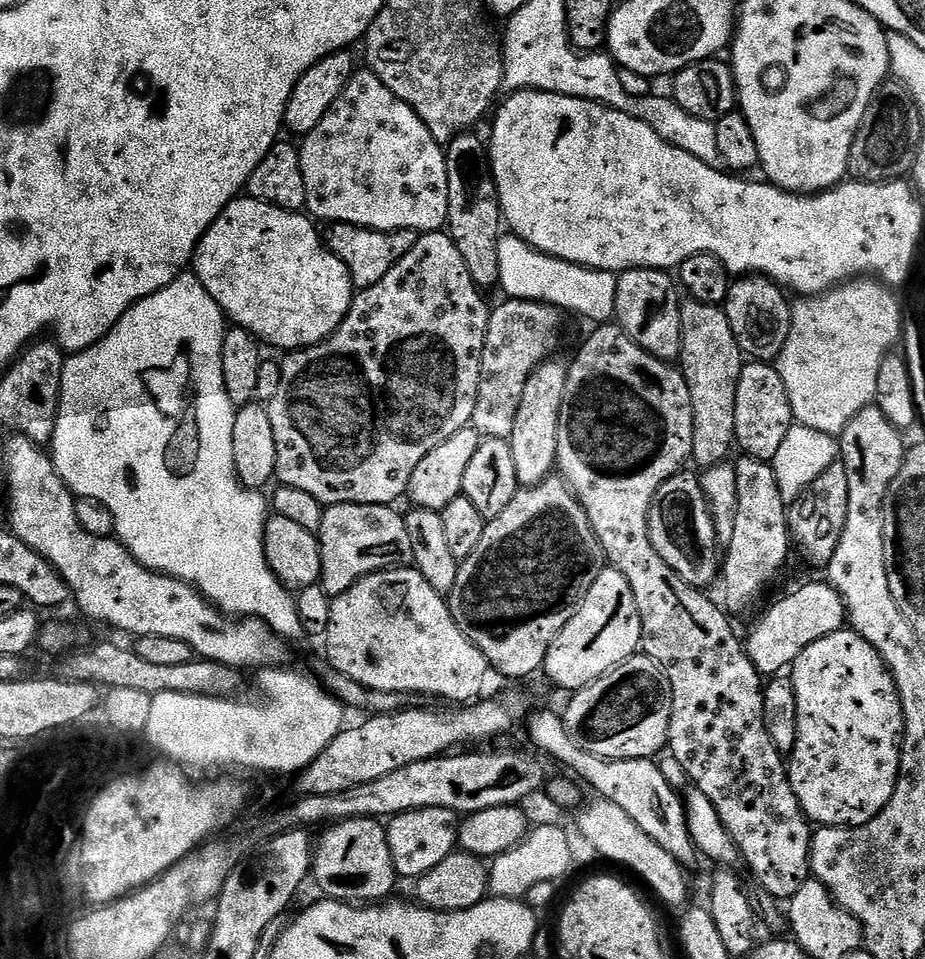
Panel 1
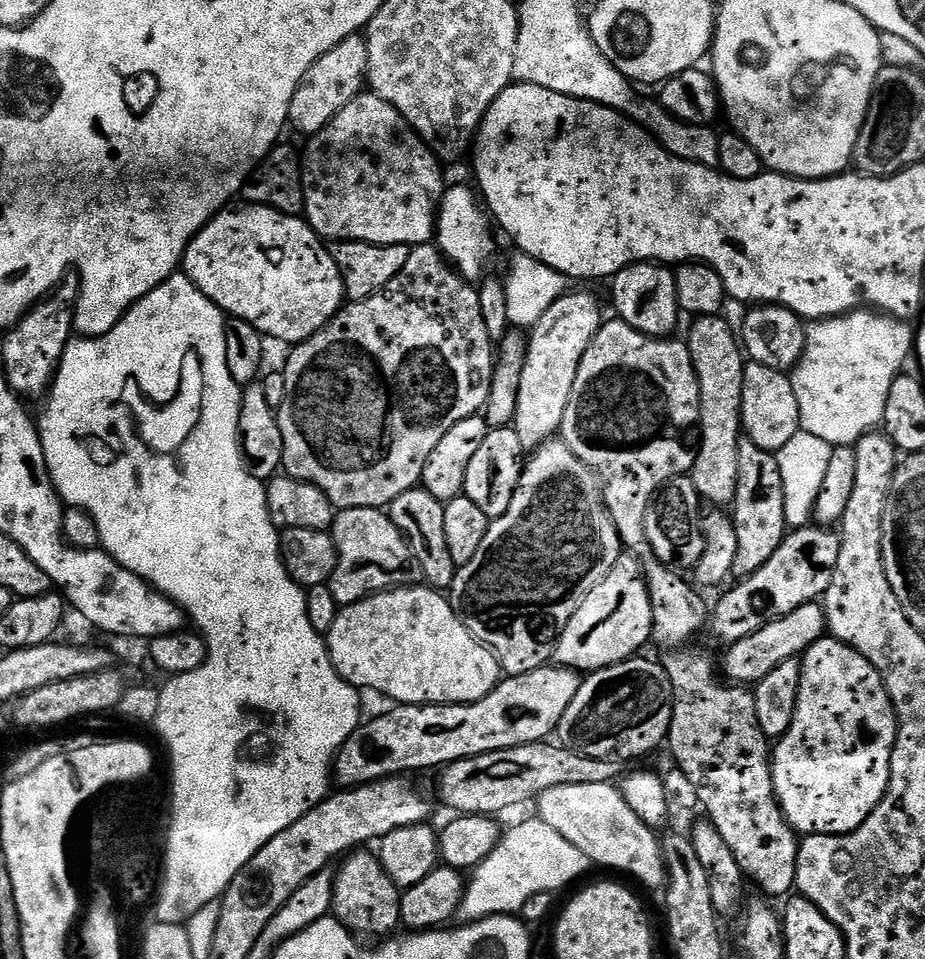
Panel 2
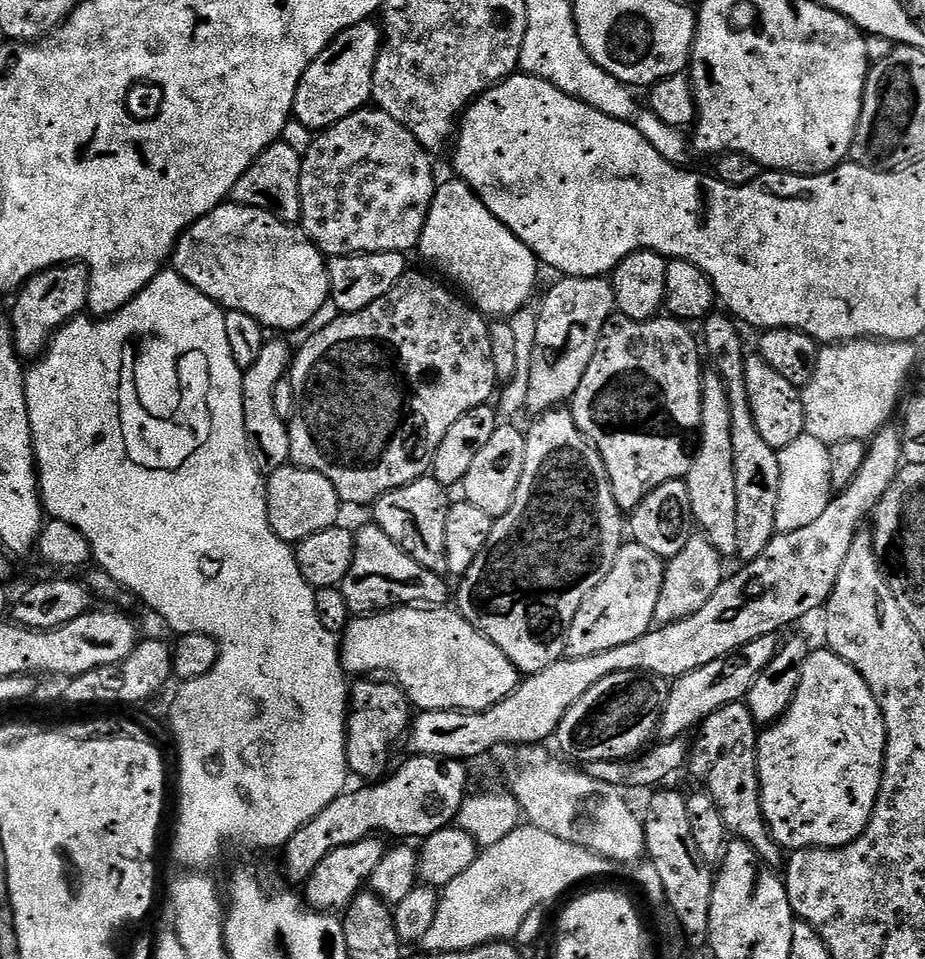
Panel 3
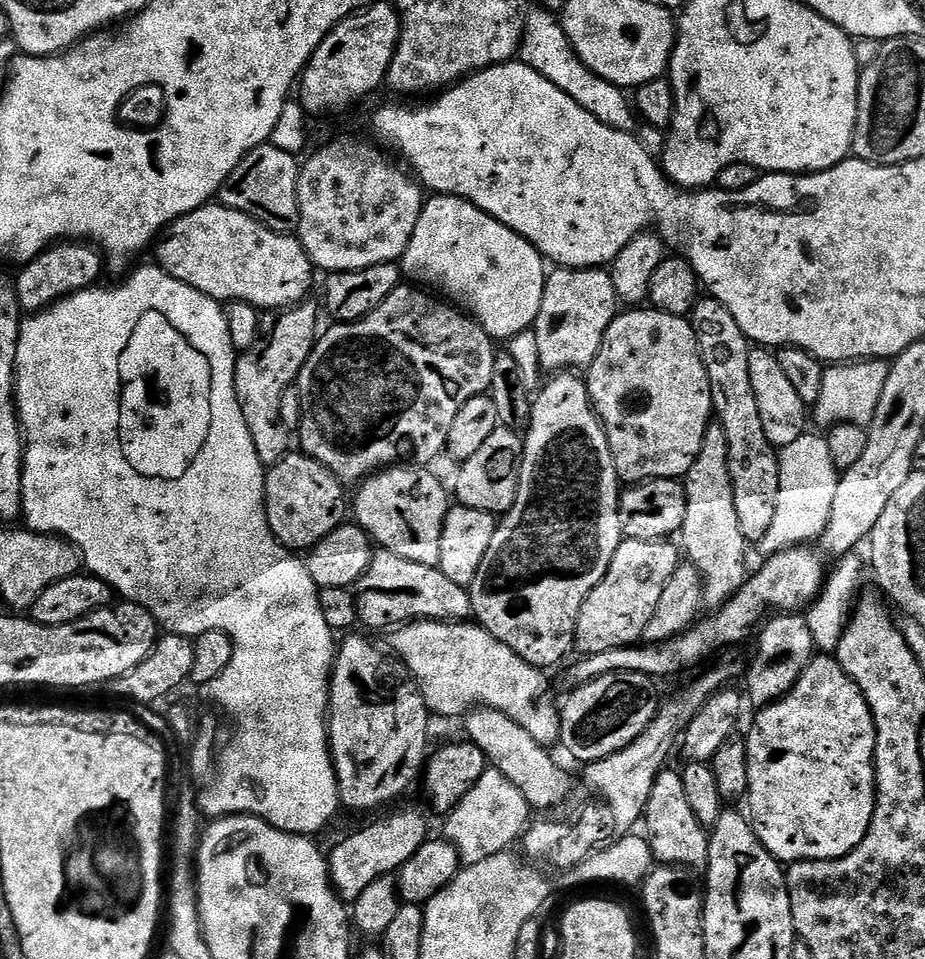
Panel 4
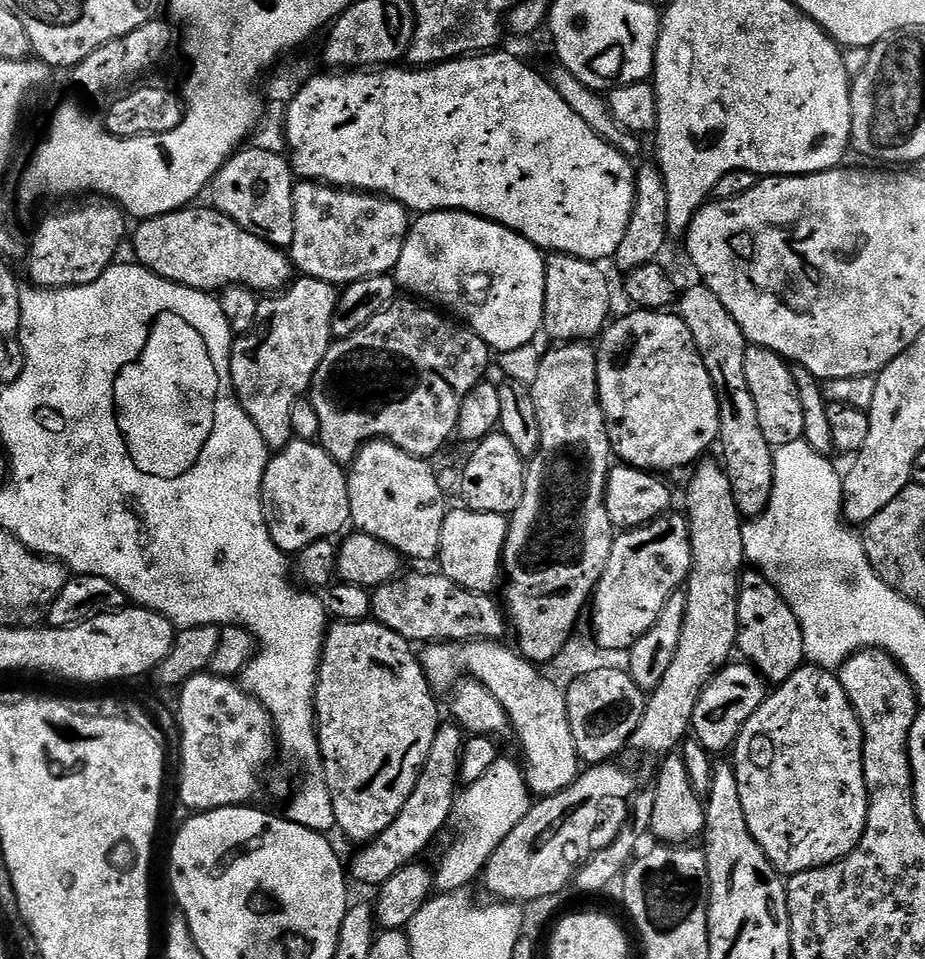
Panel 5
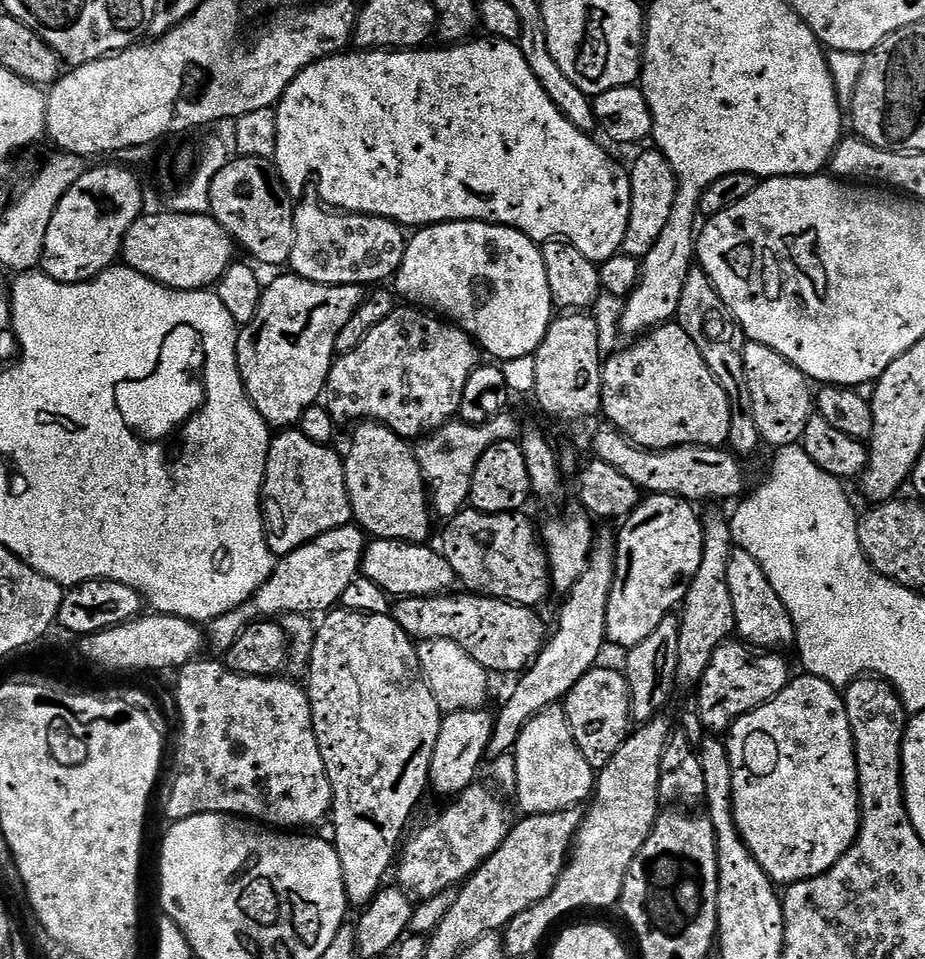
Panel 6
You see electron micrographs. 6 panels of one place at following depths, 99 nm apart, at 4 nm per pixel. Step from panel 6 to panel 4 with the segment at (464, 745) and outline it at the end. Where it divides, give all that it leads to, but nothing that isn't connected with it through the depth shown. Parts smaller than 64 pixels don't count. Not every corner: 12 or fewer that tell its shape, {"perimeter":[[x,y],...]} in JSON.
{"perimeter":[[396,812],[327,853],[341,901],[355,902],[429,839],[420,812]]}

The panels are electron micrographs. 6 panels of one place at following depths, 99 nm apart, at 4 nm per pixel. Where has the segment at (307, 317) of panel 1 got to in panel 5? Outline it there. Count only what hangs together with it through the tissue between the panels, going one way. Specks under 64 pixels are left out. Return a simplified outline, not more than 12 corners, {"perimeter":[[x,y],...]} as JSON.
{"perimeter":[[211,206],[141,220],[135,263],[209,294],[276,294],[287,251]]}

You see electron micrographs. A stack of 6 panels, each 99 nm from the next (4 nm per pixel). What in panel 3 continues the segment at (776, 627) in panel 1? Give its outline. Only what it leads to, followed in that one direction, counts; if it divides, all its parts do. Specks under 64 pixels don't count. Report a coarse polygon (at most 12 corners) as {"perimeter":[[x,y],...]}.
{"perimeter":[[754,638],[671,681],[659,739],[679,740],[741,703],[770,666]]}

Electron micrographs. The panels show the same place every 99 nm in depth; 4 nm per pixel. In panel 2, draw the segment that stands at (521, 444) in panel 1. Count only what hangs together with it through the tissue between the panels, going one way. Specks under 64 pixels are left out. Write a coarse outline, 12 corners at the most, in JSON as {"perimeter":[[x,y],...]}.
{"perimeter":[[569,290],[532,325],[514,421],[525,449],[559,433],[601,323]]}

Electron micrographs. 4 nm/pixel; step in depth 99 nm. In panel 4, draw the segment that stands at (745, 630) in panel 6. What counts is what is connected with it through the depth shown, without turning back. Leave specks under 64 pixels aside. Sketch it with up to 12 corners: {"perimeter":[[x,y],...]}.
{"perimeter":[[776,614],[746,669],[756,710],[777,704],[818,652],[803,615]]}

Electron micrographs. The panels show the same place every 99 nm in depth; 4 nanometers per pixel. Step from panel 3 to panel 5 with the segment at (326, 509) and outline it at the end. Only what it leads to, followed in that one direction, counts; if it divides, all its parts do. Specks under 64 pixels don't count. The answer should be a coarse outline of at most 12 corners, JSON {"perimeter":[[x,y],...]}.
{"perimeter":[[294,438],[269,459],[260,499],[285,554],[352,524],[348,473]]}

